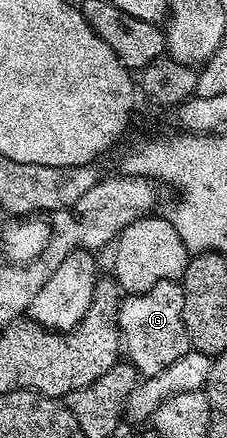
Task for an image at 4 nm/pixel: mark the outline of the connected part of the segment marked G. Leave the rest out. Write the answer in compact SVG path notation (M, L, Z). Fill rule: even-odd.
M180 280L159 282L149 291L128 294L119 307L117 322L121 328L124 356L142 378L159 375L163 367L171 367L175 359L190 352L189 336L183 327L183 287Z

